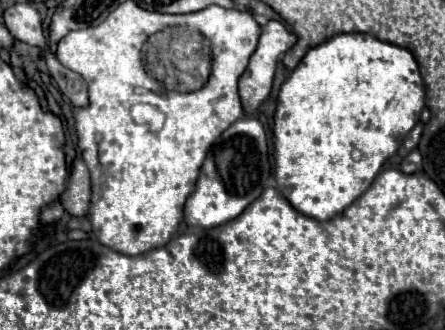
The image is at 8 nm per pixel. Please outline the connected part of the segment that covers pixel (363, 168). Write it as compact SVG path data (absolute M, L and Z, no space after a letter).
M360 32L338 34L310 48L278 94L278 108L274 114L278 190L298 212L310 218L330 220L342 214L346 206L370 188L384 162L396 154L404 138L418 124L422 108L424 82L414 56L406 48Z

